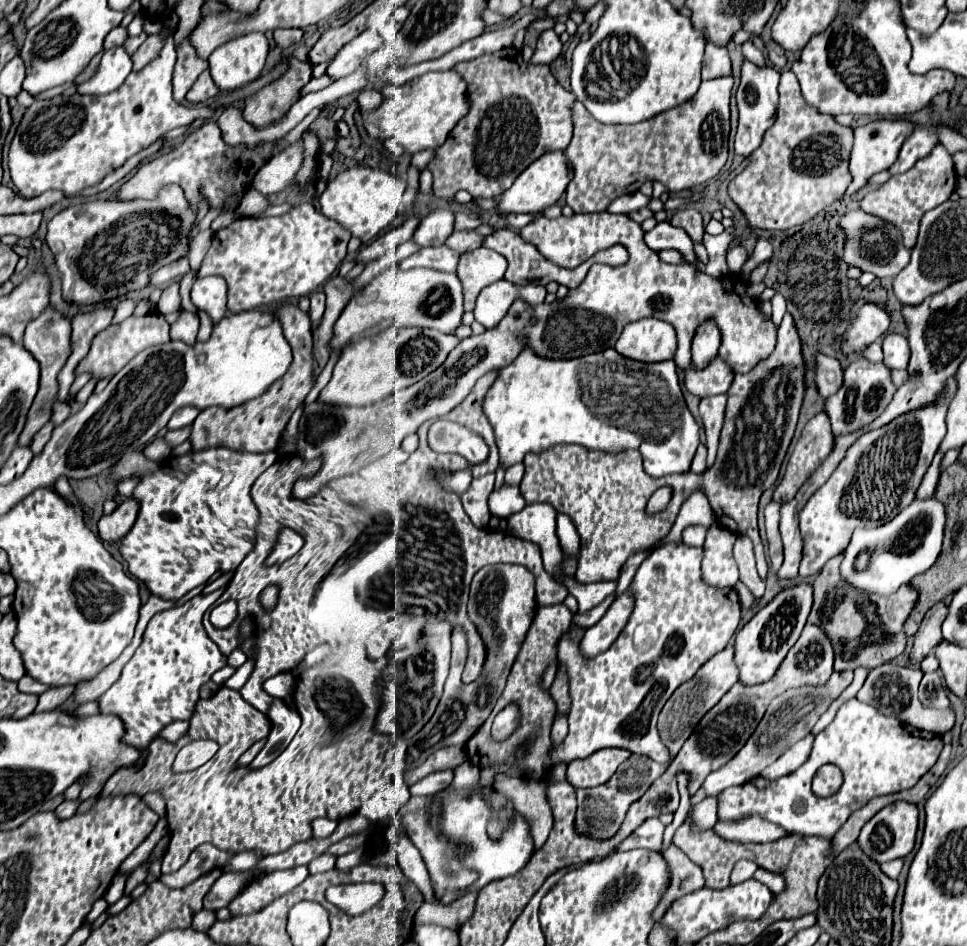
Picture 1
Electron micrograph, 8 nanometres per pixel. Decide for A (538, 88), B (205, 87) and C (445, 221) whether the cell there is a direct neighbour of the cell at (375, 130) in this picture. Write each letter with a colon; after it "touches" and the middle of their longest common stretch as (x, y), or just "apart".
A: touches (467, 102)
B: apart
C: apart

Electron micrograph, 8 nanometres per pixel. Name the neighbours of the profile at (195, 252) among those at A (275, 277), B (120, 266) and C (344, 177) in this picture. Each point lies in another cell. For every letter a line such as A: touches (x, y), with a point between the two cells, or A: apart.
A: touches (206, 252)
B: touches (189, 244)
C: apart

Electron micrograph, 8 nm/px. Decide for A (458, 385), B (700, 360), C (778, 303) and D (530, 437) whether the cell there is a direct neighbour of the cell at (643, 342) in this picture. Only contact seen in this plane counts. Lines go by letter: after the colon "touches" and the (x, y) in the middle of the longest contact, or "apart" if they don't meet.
A: touches (657, 318)
B: apart
C: apart
D: touches (639, 359)

